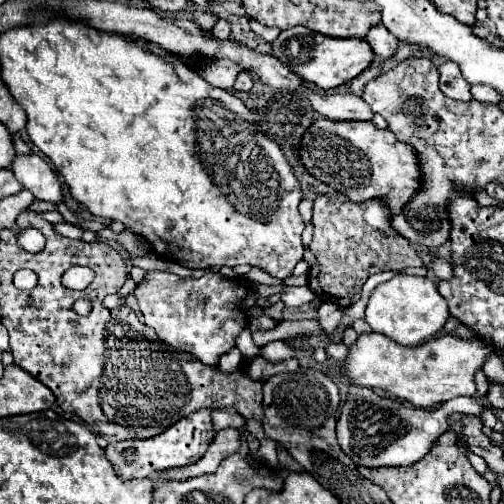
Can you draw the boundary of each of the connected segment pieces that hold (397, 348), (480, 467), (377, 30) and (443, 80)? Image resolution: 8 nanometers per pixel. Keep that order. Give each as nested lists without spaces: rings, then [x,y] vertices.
[[[361,334],[357,344],[349,348],[349,358],[343,362],[343,374],[355,384],[367,388],[381,388],[417,408],[431,408],[457,396],[475,394],[475,372],[483,368],[493,346],[479,338],[461,340],[455,336],[441,336],[419,346],[401,346],[381,334]]]
[[[461,442],[461,448],[467,452],[467,458],[469,458],[469,462],[471,462],[471,466],[479,472],[479,474],[485,474],[487,472],[487,462],[481,458],[481,456],[477,456],[477,454],[473,454],[473,452],[469,452],[469,448]]]
[[[381,22],[375,24],[375,26],[367,32],[365,40],[371,44],[373,52],[375,52],[377,56],[381,56],[381,58],[391,58],[391,56],[395,54],[397,38],[395,38]]]
[[[445,62],[439,66],[439,88],[445,96],[455,100],[469,100],[469,82],[461,76],[461,70],[455,62]]]

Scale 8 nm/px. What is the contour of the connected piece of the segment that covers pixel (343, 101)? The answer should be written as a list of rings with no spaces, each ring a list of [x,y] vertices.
[[[315,92],[311,94],[311,104],[313,108],[329,118],[329,120],[373,120],[373,112],[367,106],[367,102],[361,96],[355,94],[333,94],[333,96],[321,96]]]

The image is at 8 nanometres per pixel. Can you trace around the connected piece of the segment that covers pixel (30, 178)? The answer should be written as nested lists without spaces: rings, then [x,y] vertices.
[[[27,154],[27,156],[15,156],[11,162],[11,170],[17,176],[17,180],[33,192],[35,198],[39,200],[49,200],[49,202],[61,202],[61,184],[57,176],[53,174],[51,166],[37,154]]]

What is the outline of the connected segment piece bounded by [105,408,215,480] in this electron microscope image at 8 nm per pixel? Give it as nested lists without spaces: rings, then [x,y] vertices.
[[[201,408],[199,412],[185,416],[183,420],[173,424],[173,428],[167,428],[165,432],[161,432],[155,438],[125,440],[125,442],[117,442],[113,446],[107,446],[107,450],[105,450],[107,460],[113,464],[115,474],[121,480],[149,478],[161,470],[171,470],[171,468],[195,464],[197,460],[201,460],[201,456],[207,452],[209,444],[215,438],[215,430],[211,424],[211,412],[213,412],[213,408]]]

